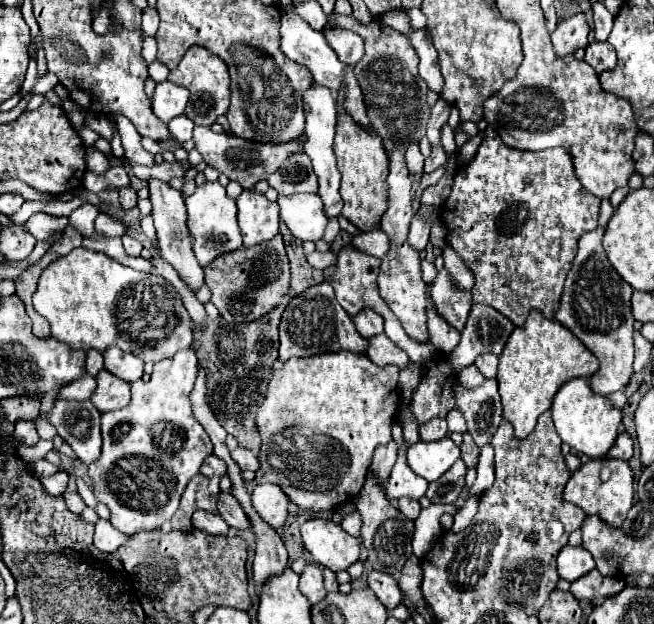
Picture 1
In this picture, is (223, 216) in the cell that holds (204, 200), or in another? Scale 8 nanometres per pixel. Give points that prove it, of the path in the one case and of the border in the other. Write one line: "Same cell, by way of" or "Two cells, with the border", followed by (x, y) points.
Same cell, by way of (212, 212)

